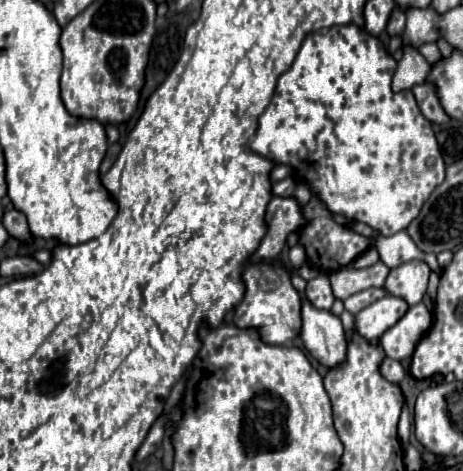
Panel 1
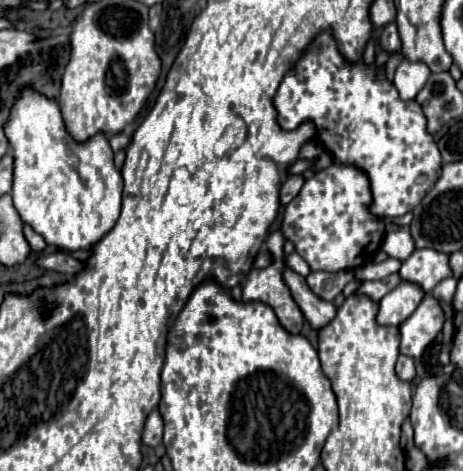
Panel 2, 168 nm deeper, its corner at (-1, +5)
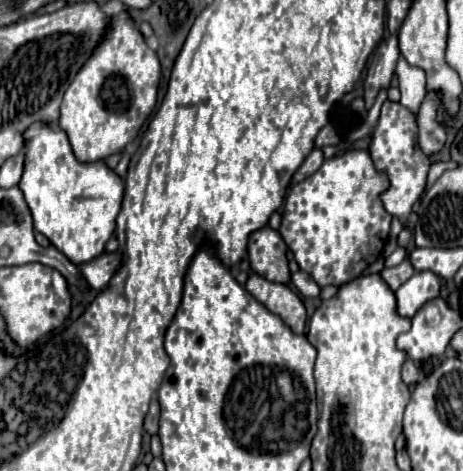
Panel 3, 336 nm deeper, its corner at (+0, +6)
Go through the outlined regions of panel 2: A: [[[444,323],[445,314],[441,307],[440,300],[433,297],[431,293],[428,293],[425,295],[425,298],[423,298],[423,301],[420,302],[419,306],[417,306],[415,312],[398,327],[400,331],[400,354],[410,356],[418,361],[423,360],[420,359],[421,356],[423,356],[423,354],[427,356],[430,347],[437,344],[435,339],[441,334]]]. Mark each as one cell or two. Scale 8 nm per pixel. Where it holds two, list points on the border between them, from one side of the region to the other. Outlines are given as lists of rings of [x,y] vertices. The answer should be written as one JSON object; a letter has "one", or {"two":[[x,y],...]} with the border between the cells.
{"A":"one"}

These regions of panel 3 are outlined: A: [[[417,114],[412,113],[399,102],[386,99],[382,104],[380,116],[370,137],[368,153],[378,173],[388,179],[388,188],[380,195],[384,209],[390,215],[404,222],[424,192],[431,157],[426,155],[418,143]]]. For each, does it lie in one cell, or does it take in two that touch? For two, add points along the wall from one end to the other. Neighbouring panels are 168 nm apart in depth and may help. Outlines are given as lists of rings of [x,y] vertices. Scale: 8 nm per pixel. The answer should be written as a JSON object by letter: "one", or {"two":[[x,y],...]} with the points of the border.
{"A":"one"}

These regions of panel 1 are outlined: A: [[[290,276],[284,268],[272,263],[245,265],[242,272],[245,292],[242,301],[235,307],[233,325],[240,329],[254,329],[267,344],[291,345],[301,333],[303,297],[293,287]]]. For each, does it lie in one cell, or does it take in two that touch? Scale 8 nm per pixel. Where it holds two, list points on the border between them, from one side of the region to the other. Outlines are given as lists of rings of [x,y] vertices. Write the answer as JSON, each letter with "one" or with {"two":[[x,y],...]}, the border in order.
{"A":"one"}

